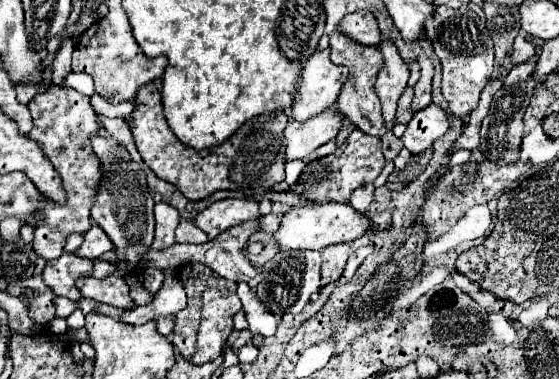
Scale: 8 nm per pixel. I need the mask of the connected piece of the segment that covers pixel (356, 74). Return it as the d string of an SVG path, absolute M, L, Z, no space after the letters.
M332 31L330 33L330 59L336 65L344 65L350 69L350 77L346 81L346 89L340 95L340 103L338 109L364 133L380 137L384 121L382 121L382 107L380 107L380 99L374 91L374 83L376 83L376 75L384 65L382 53L378 47L366 47L356 43L354 39L350 39L348 35L340 33L340 31Z

